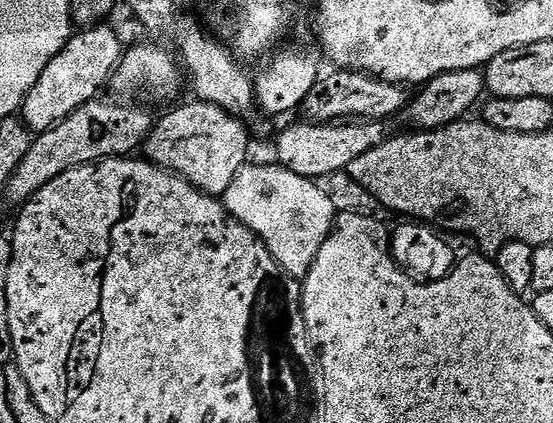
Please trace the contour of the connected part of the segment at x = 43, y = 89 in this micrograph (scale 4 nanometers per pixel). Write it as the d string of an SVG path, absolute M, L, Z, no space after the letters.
M91 24L85 28L79 29L74 35L71 35L69 41L66 42L64 49L56 54L49 61L49 64L40 74L40 80L32 86L22 103L20 117L31 133L35 135L43 134L63 122L67 116L78 107L95 101L99 97L98 94L102 89L111 85L114 77L114 71L122 62L124 53L124 45L122 46L122 38L113 30L112 27L106 26L110 24Z

